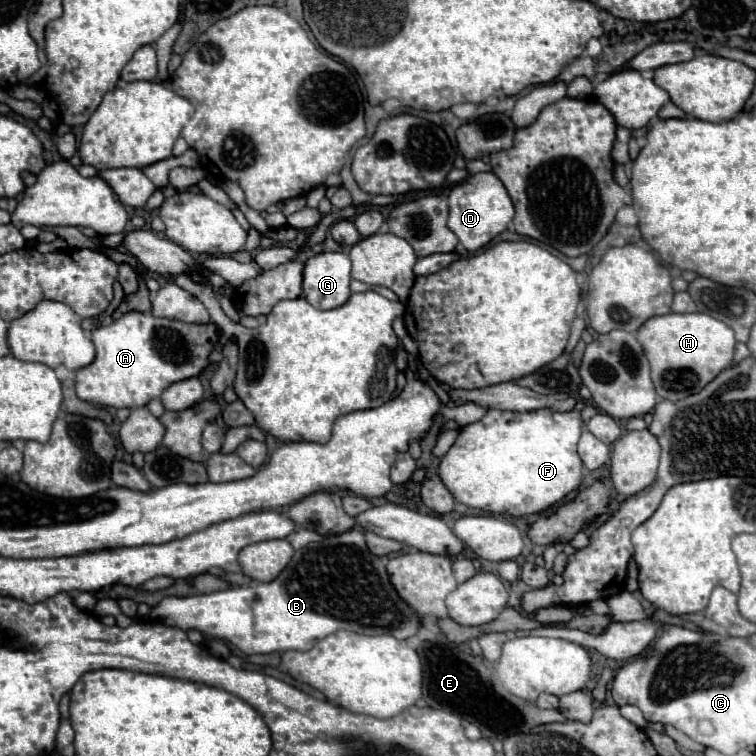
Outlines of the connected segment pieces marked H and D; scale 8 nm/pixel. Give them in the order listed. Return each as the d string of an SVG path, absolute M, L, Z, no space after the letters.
M667 313L651 317L637 329L635 337L651 363L651 379L657 395L669 401L699 393L717 373L729 367L735 351L733 329L707 313Z
M475 173L453 185L449 191L449 229L459 237L467 251L479 251L493 237L505 231L515 215L511 197L505 185L493 173Z

